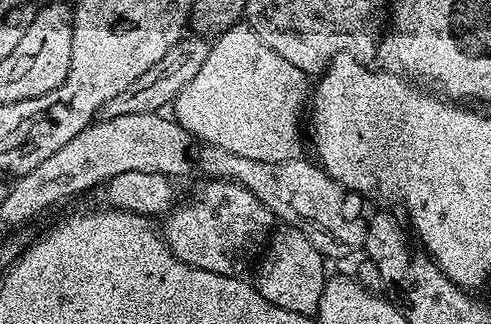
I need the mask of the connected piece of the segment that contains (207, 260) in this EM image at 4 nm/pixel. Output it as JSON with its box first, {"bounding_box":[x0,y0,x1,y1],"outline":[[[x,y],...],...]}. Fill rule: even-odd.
{"bounding_box":[161,179,276,277],"outline":[[[207,179],[195,189],[195,194],[188,201],[180,200],[170,213],[162,218],[161,236],[169,251],[181,263],[189,267],[197,267],[201,271],[213,271],[217,275],[237,277],[246,274],[246,269],[256,264],[257,258],[264,252],[265,246],[276,228],[275,216],[245,187],[235,181]]]}

